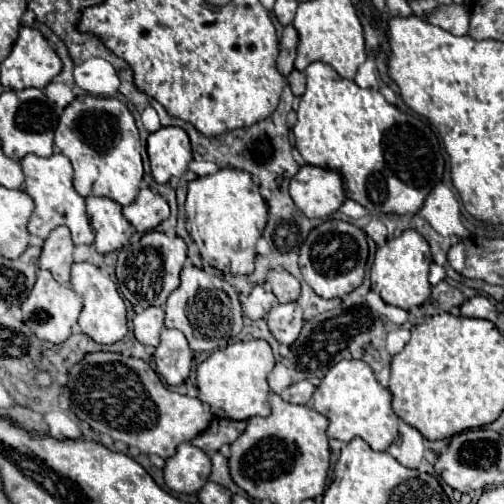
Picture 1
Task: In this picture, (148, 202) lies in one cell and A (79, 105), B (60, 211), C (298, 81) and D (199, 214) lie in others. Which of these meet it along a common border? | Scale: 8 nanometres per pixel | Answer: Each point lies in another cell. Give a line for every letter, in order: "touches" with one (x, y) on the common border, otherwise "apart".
A: touches (134, 199)
B: apart
C: apart
D: apart

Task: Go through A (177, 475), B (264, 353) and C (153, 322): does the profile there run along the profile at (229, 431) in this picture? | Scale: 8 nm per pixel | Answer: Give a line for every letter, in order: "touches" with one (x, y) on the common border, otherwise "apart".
A: touches (199, 449)
B: touches (228, 418)
C: apart

